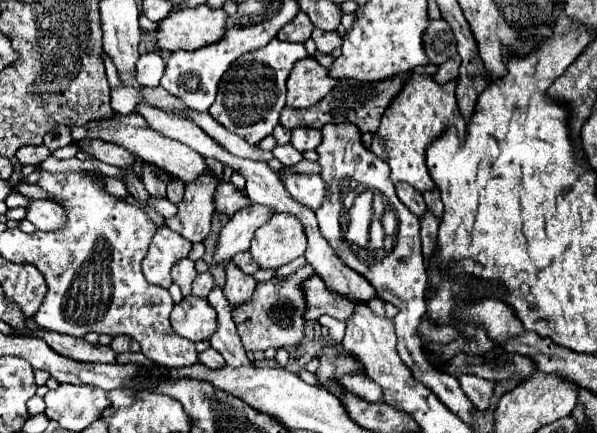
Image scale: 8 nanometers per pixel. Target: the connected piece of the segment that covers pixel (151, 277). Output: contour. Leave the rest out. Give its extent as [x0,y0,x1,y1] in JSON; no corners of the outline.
[143,227,191,287]

